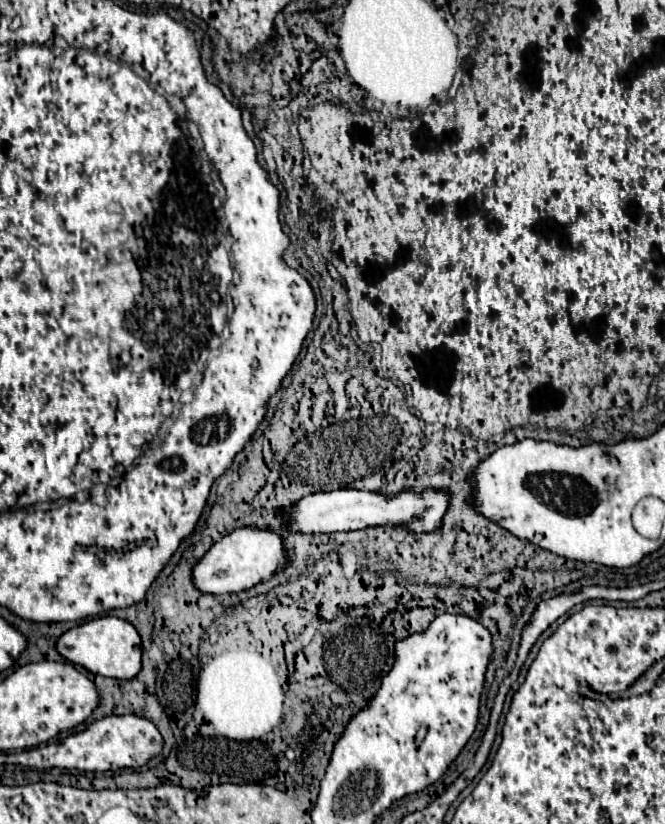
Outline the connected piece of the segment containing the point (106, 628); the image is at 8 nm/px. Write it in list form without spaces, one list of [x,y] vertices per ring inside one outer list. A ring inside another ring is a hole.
[[[99,617],[83,625],[77,625],[63,633],[57,641],[57,651],[75,665],[85,667],[91,673],[113,677],[113,679],[133,679],[141,671],[141,637],[129,621],[119,617]]]

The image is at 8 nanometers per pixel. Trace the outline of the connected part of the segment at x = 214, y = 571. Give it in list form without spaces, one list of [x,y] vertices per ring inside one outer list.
[[[235,529],[217,541],[207,555],[193,569],[193,583],[203,593],[239,593],[247,591],[279,571],[283,571],[291,563],[291,555],[285,547],[285,537],[273,529]]]

